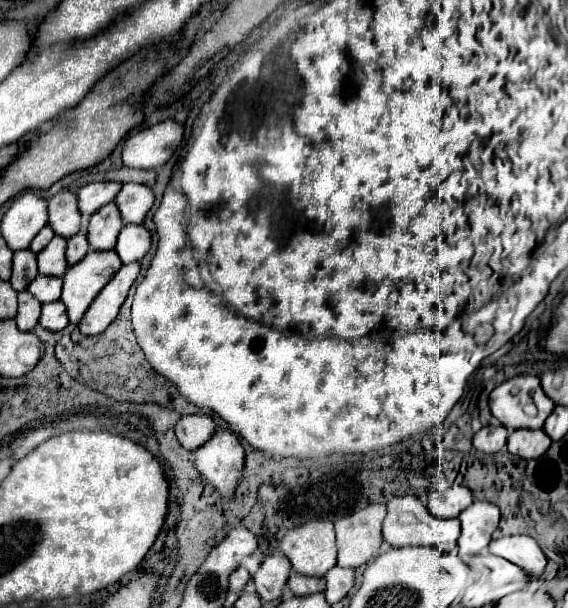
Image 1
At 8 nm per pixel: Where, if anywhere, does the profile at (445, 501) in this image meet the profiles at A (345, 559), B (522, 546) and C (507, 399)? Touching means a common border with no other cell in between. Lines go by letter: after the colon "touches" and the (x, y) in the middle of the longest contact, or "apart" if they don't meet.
A: apart
B: apart
C: apart

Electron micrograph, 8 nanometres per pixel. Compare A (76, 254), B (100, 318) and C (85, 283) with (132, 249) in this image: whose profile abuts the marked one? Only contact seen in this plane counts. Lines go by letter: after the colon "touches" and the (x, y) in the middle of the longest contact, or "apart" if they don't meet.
A: apart
B: touches (131, 262)
C: touches (118, 256)

